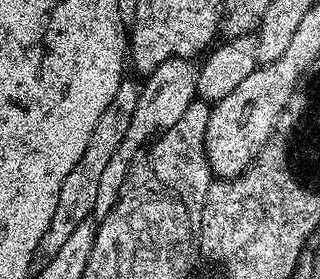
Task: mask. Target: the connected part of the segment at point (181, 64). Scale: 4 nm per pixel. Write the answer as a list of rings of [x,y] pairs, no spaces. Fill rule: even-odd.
[[[190,58],[169,60],[160,66],[156,66],[156,70],[145,77],[146,84],[144,80],[138,93],[136,114],[132,114],[128,134],[124,134],[124,142],[120,142],[120,146],[116,146],[116,154],[112,154],[112,158],[100,178],[100,187],[96,193],[93,210],[95,217],[104,217],[112,210],[139,149],[149,145],[151,141],[161,136],[168,130],[168,126],[176,126],[176,122],[182,117],[184,110],[188,110],[188,106],[195,103],[198,89],[198,68],[194,63],[195,61]]]

